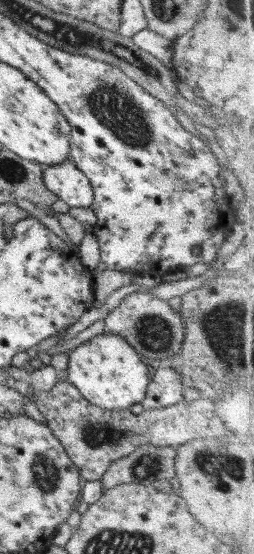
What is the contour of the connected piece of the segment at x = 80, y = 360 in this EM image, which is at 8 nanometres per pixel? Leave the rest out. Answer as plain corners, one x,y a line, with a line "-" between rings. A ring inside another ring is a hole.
98,334
70,350
65,369
65,380
71,383
84,399
96,407
102,409
136,409
144,399
148,385
146,365
138,357
139,355
134,351
134,348
129,346
123,337
116,334

